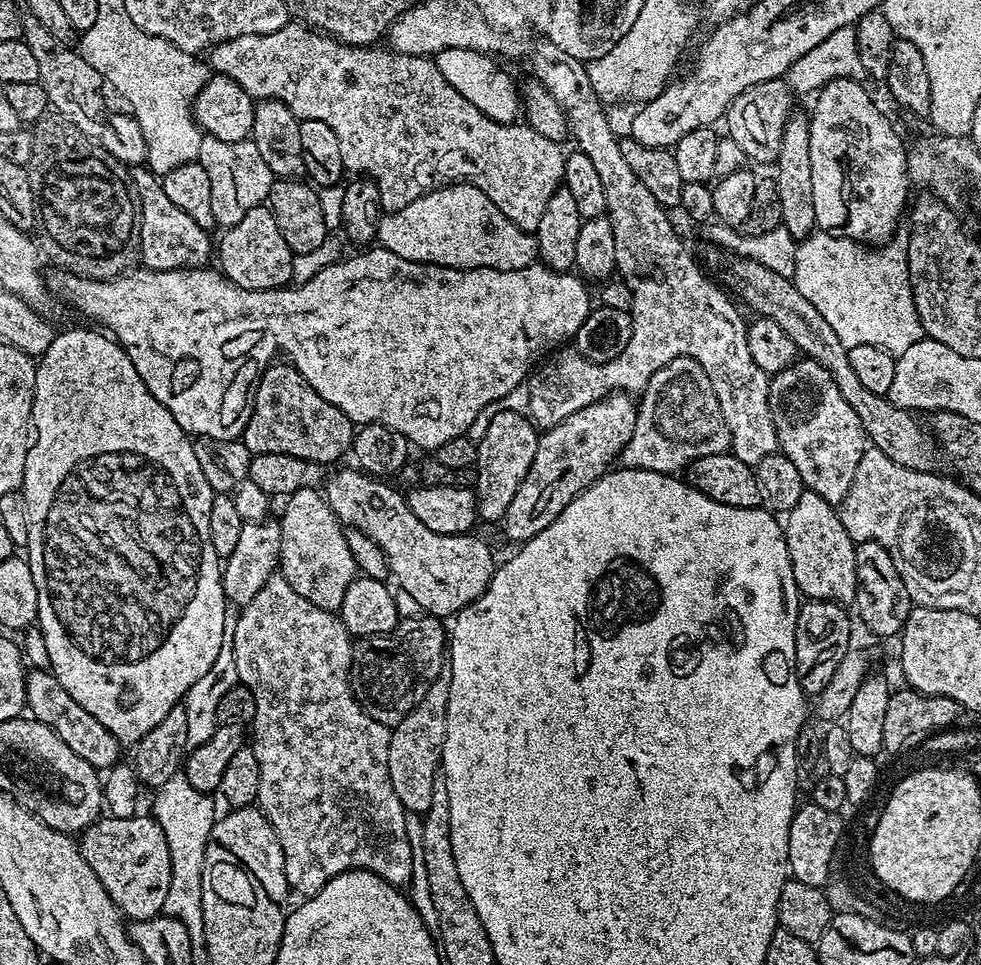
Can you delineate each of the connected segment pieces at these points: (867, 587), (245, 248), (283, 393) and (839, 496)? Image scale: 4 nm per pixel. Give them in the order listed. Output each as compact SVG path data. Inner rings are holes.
M878 542L856 544L855 619L859 623L861 620L876 636L896 638L904 628L906 618L913 607L910 594L906 594L906 586L898 574L898 566L894 566L894 558L890 558L888 551L878 546Z
M261 206L249 210L242 222L224 228L222 234L224 237L218 240L218 268L230 282L246 290L270 290L283 288L292 280L294 253L286 246L286 238L282 238L282 230L278 230L271 208Z
M273 362L265 368L260 380L256 383L256 390L252 397L252 413L248 419L248 425L244 427L243 442L248 451L253 454L288 454L300 460L308 460L310 463L331 466L335 460L340 460L343 456L349 455L352 438L354 435L354 425L338 406L326 402L306 378L291 363Z
M798 358L790 367L775 373L768 382L770 414L774 418L776 443L790 462L794 462L807 491L838 506L846 498L856 477L858 462L869 447L858 414L842 398L834 378L818 362Z

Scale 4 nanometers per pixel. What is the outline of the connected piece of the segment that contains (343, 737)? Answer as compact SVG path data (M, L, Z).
M279 574L271 576L266 586L262 586L262 590L258 590L258 594L254 594L254 598L250 598L250 602L239 609L234 633L234 662L237 681L245 684L254 694L256 713L250 721L250 747L252 753L258 758L258 774L260 775L258 807L274 826L274 832L282 846L282 858L289 889L296 891L297 888L301 892L299 895L304 898L322 890L322 886L326 886L330 878L350 868L370 870L386 882L397 886L408 886L411 882L411 848L406 834L406 811L402 802L398 800L397 794L394 794L394 786L390 782L388 769L388 747L392 734L382 722L366 714L366 710L353 694L351 684L348 683L348 672L352 668L353 643L352 633L346 630L346 626L337 613L322 610L314 606L314 602L302 598L302 594L298 594L298 590L294 590L294 586L290 586L290 582L286 582L286 578Z

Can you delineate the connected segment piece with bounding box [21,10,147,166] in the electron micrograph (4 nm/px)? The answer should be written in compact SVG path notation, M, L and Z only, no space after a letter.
M30 10L22 12L21 22L22 38L37 59L38 82L46 91L49 105L122 164L143 165L147 161L147 156L141 127L129 113L122 114L108 106L103 94L106 85L98 70L86 62L77 49L54 37Z

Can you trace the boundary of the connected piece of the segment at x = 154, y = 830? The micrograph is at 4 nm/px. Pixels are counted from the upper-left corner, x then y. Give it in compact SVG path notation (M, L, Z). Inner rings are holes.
M101 815L100 819L79 833L78 843L82 858L86 858L90 870L94 870L94 874L98 874L98 882L102 882L106 894L110 894L116 907L129 921L149 920L163 913L172 877L170 849L167 846L166 835L162 832L161 826L151 815Z

